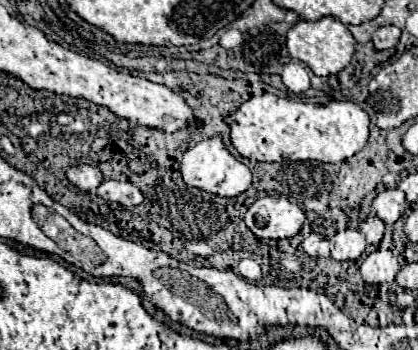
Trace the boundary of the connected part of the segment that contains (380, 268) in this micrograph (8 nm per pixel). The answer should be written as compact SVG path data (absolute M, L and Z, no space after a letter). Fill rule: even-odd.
M375 250L361 264L361 276L367 284L393 282L399 272L399 262L391 250Z

